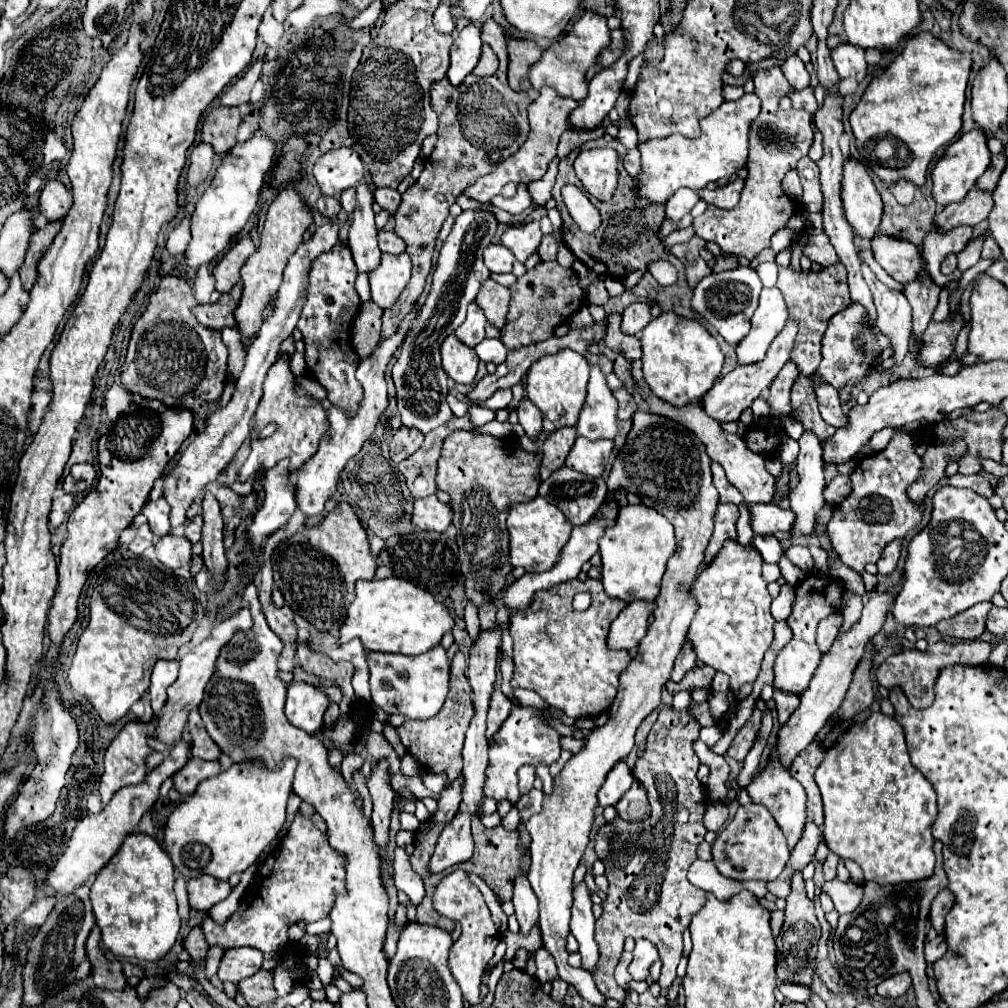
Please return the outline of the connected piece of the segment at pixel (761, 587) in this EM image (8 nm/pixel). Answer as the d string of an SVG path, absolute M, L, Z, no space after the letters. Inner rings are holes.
M727 540L717 558L697 576L697 582L693 584L693 600L697 602L697 612L693 616L693 622L689 624L689 634L685 642L693 646L693 652L703 664L725 672L731 678L733 692L737 692L739 686L745 682L755 682L763 654L773 642L775 620L771 616L771 596L767 592L767 582L761 576L761 566L763 560L753 546L743 548L735 540Z

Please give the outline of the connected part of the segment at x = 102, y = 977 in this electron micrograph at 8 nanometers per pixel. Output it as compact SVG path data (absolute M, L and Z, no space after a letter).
M93 926L89 938L87 938L87 954L91 960L91 976L93 984L105 990L123 990L127 986L127 980L121 972L119 960L107 958L99 946L99 928Z

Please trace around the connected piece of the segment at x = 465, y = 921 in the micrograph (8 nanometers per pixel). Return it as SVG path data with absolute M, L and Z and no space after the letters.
M453 870L451 874L447 874L435 888L433 892L433 908L441 914L447 916L451 920L457 920L461 924L461 936L459 940L451 946L451 954L449 954L449 966L451 966L451 974L455 976L463 998L471 1004L477 1006L481 1004L481 992L479 992L479 984L481 984L481 976L483 970L487 966L487 962L493 956L495 946L499 944L499 932L491 922L491 914L489 908L483 900L483 894L479 892L479 888L469 880L467 872L463 870Z

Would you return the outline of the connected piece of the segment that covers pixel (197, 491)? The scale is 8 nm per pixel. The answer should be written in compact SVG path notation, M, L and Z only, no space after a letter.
M329 220L325 224L321 224L313 236L303 242L295 254L289 258L289 264L283 272L283 282L281 288L277 292L277 308L275 314L261 326L259 336L253 340L251 348L247 350L247 362L245 368L237 380L237 388L233 398L229 400L227 406L215 408L205 424L205 430L195 438L195 442L191 442L185 452L181 454L181 458L177 460L177 464L171 468L171 472L165 476L165 486L163 486L163 498L171 504L171 526L179 528L185 522L185 512L189 508L189 504L197 502L203 498L203 490L209 482L217 480L217 476L229 466L231 458L235 456L235 452L241 448L241 444L249 438L251 426L253 426L253 414L257 410L259 398L261 398L261 386L265 380L267 370L273 366L273 362L277 360L277 350L279 344L291 336L297 320L299 320L299 312L301 306L305 302L305 290L307 290L307 270L311 266L311 262L323 254L329 252L335 244L339 242L339 226L337 222Z

